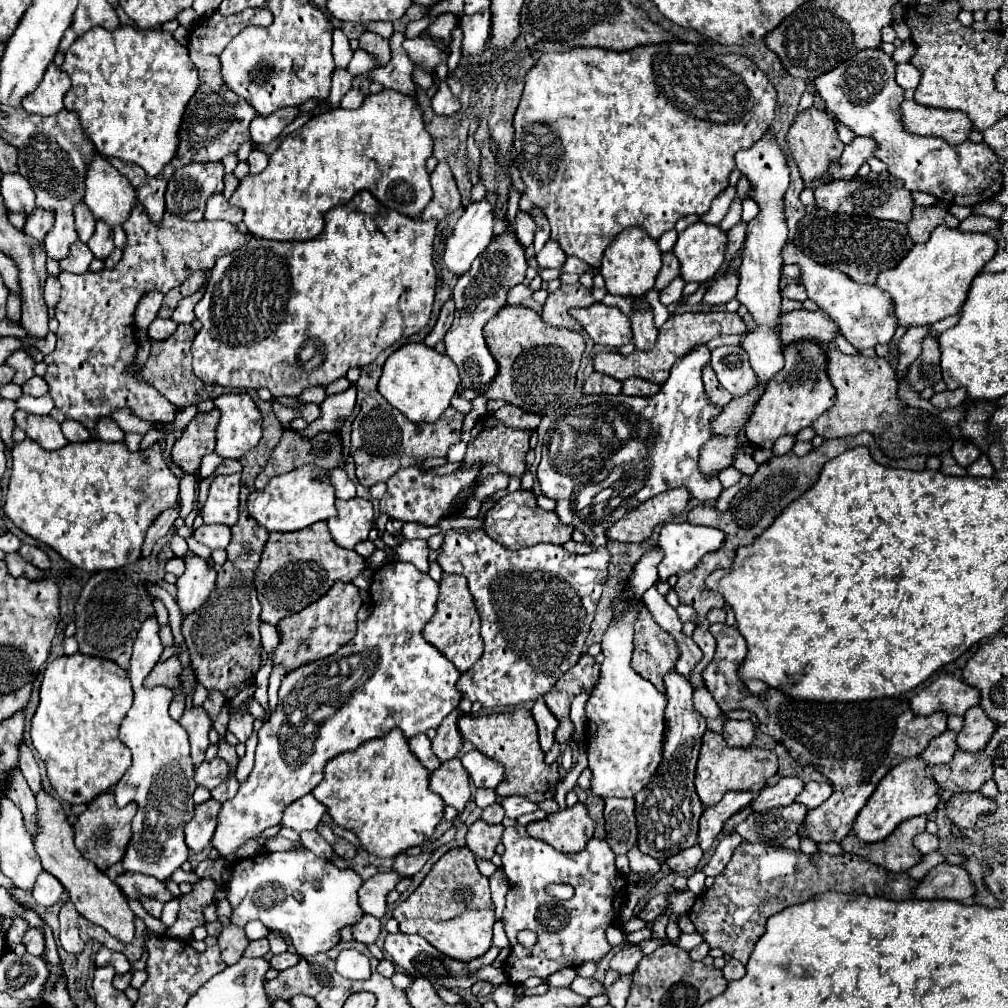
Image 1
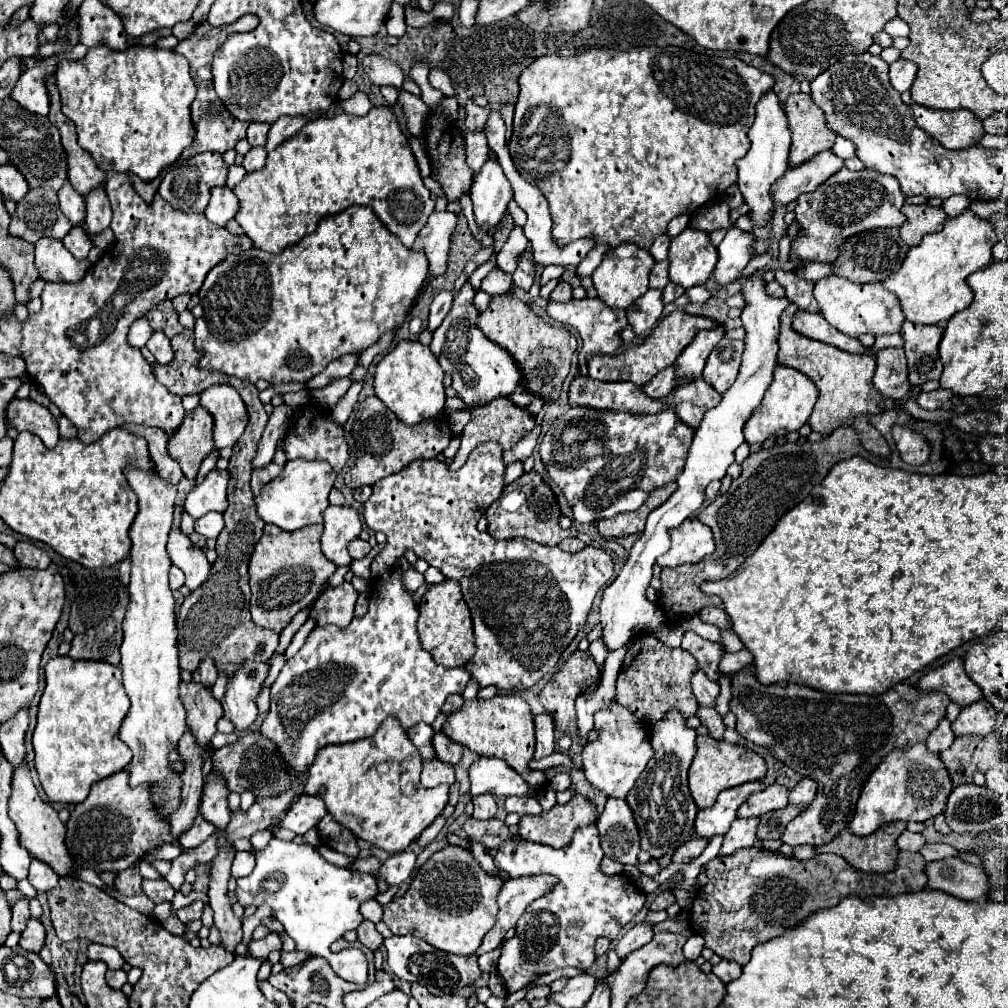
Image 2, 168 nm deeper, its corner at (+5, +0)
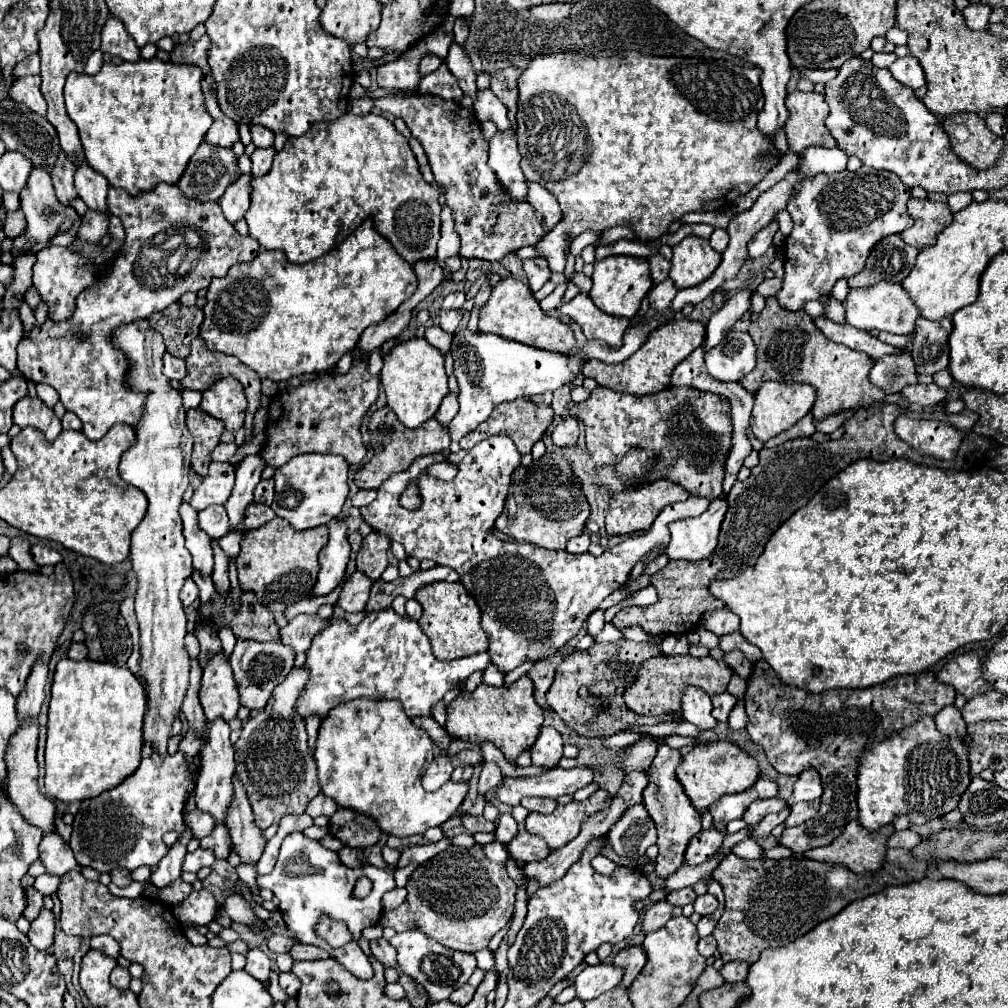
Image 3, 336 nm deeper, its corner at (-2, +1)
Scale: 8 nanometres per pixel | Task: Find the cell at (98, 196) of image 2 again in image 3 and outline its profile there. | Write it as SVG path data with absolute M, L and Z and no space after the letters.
M82 164L80 170L76 170L76 190L90 210L98 210L102 214L108 212L108 180L102 174L96 174L88 164Z

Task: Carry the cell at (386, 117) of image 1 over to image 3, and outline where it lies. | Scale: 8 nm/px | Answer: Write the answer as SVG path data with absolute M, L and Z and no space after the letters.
M346 112L346 116L340 116L334 122L314 124L306 134L294 136L294 138L288 138L286 140L284 148L280 152L276 152L274 164L272 164L270 172L264 174L264 176L260 176L260 178L252 178L252 206L246 212L246 222L248 222L248 228L250 228L250 236L256 238L262 248L266 248L266 250L284 250L284 254L288 256L290 262L302 264L302 262L310 262L310 260L322 256L326 250L330 250L336 244L340 244L350 232L354 232L360 226L360 222L366 216L372 216L374 218L374 224L376 224L376 230L394 244L396 252L406 262L414 264L420 258L432 258L436 254L436 244L438 244L438 238L440 238L440 204L438 204L438 196L440 196L438 188L434 188L432 184L428 184L422 178L422 174L418 170L416 156L414 156L414 152L408 146L408 140L400 132L396 132L396 128L394 128L394 124L390 120L386 120L384 116L378 116L378 114L356 116L352 112Z

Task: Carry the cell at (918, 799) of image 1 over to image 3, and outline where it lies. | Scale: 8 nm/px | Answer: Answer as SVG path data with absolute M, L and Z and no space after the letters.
M926 716L914 726L890 736L884 742L872 744L864 750L860 768L858 768L858 822L874 832L884 824L890 824L896 816L908 814L912 824L926 824L934 818L940 818L952 812L958 806L960 796L970 784L970 768L968 768L968 752L960 738L946 738L936 730L934 718Z

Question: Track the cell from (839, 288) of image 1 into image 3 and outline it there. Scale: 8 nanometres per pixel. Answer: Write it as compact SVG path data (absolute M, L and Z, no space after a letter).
M878 282L870 288L850 288L846 300L842 302L846 310L846 322L858 330L886 330L892 334L912 334L914 324L920 318L918 308L910 300L910 296L900 288L900 284Z

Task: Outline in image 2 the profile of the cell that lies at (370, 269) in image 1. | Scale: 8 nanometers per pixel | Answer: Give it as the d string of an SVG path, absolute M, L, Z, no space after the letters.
M353 205L353 207L345 209L343 213L339 213L335 217L321 219L317 229L311 235L303 237L295 245L289 245L287 249L283 249L277 255L251 247L247 253L227 257L223 263L219 263L215 269L211 269L207 273L207 277L203 281L203 287L199 289L199 303L193 307L193 315L195 315L195 347L205 353L203 359L201 359L201 367L217 371L217 373L231 375L231 377L239 377L239 379L251 381L251 383L257 383L259 379L265 379L271 385L291 383L291 381L305 383L311 377L315 377L317 373L321 373L333 359L339 359L345 353L365 351L367 347L377 343L377 339L383 333L399 327L405 321L405 317L409 315L409 307L415 303L415 297L419 295L425 277L427 277L427 259L423 257L423 253L413 253L411 249L403 247L403 243L397 237L387 233L387 227L375 217L371 207Z

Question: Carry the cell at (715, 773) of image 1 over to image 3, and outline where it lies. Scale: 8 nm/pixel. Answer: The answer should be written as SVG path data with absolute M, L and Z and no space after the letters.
M726 740L696 744L690 750L690 754L686 754L684 762L678 766L678 780L682 782L684 792L700 812L726 794L734 794L734 792L742 792L744 788L750 788L758 778L760 778L758 762L752 756L748 756L744 750L740 750L736 744Z

